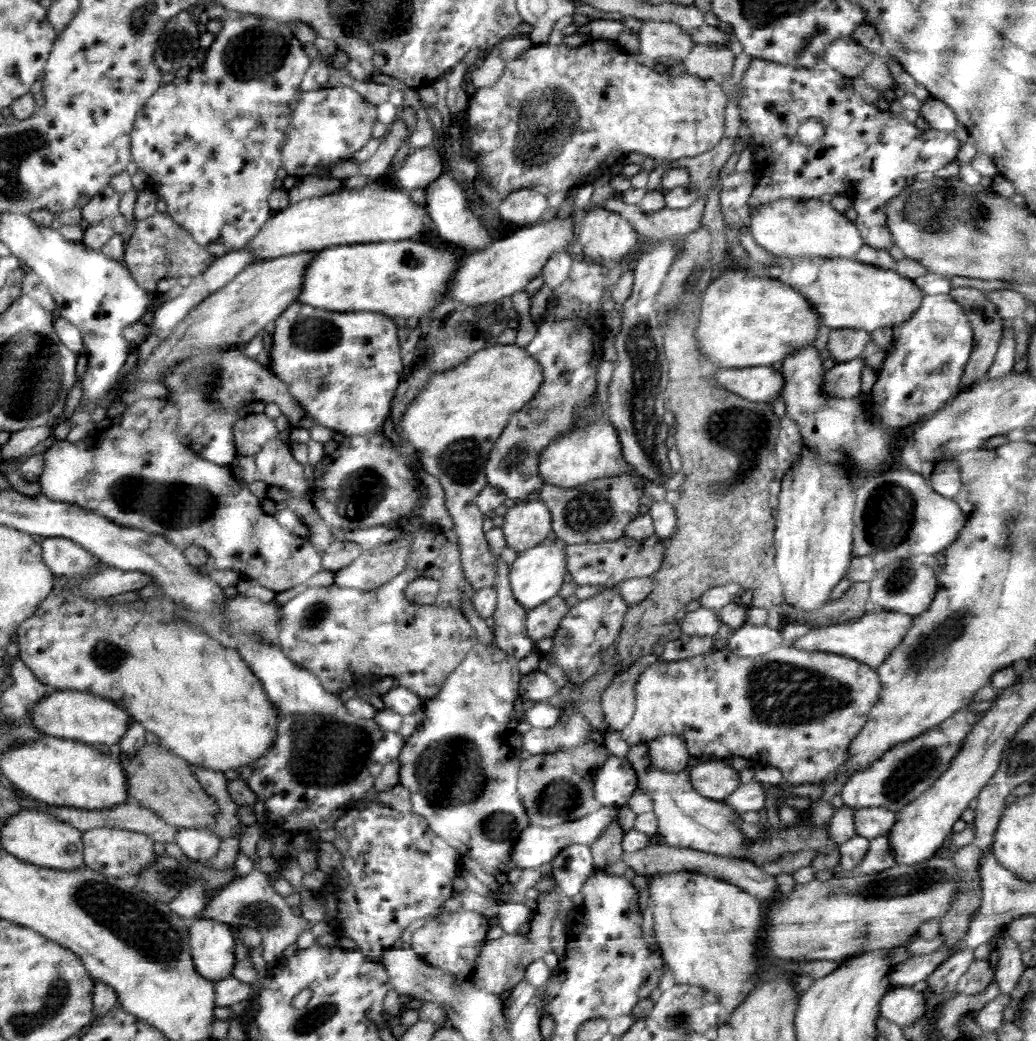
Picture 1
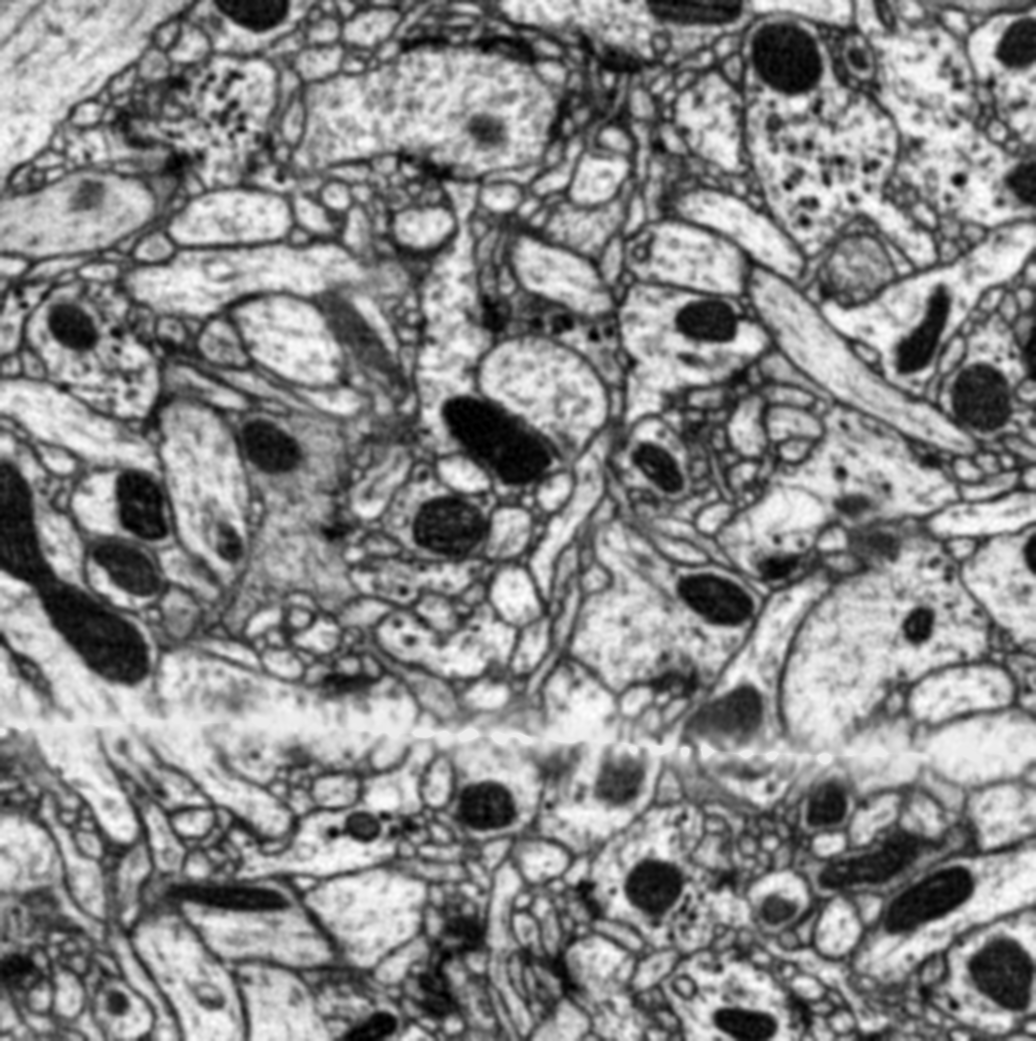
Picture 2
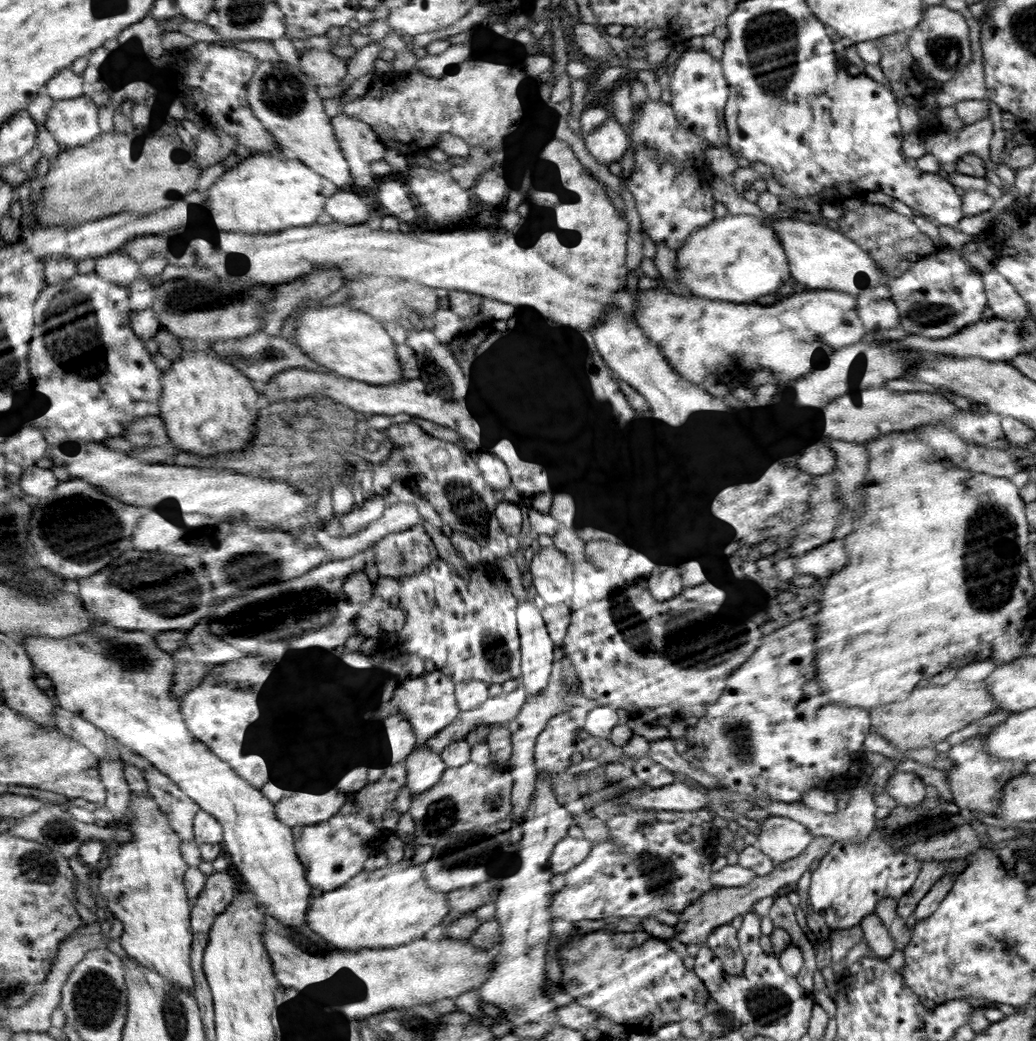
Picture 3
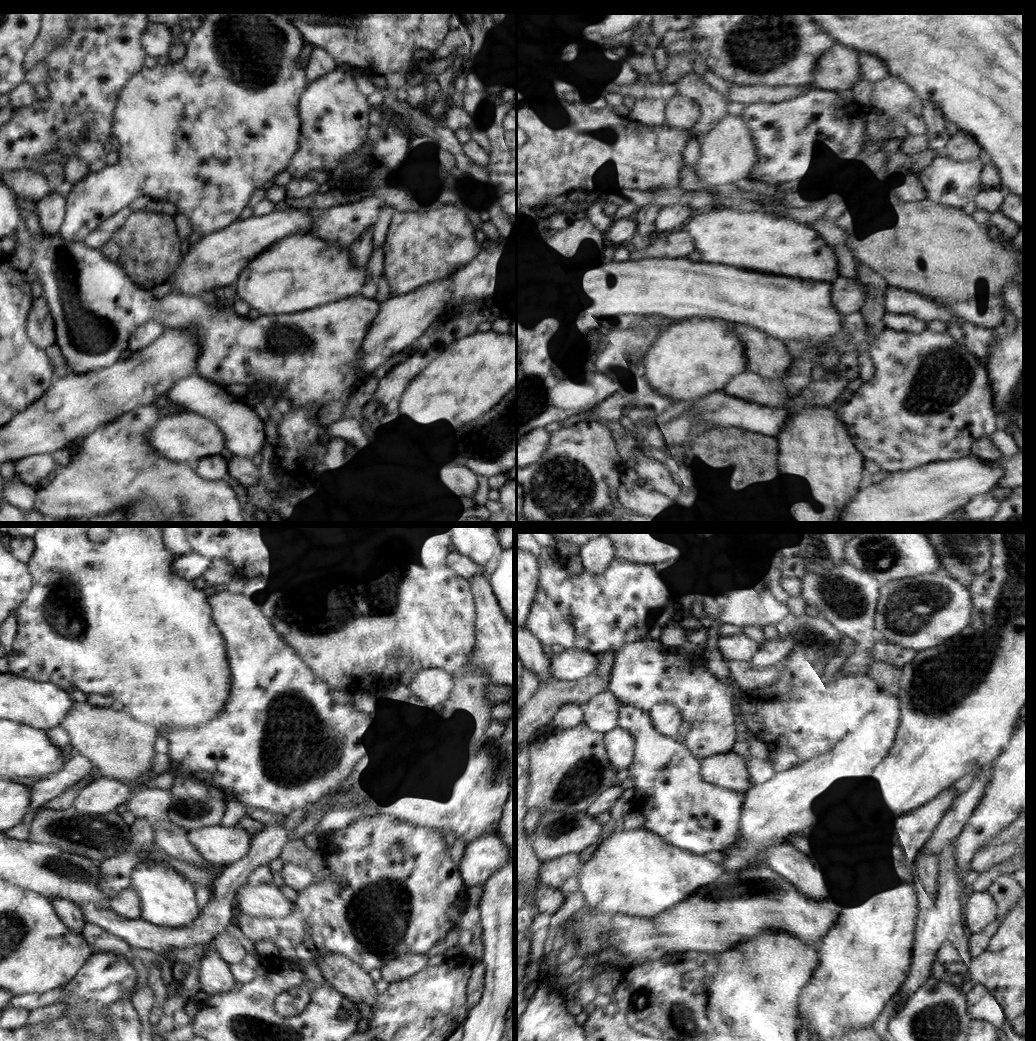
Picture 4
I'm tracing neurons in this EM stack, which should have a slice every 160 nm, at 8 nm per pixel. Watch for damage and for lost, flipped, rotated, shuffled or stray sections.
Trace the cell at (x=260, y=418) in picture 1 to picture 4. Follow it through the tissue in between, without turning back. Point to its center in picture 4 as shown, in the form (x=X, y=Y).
(x=186, y=437)

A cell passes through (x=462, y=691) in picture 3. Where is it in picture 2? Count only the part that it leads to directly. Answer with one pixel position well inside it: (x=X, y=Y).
(x=485, y=693)

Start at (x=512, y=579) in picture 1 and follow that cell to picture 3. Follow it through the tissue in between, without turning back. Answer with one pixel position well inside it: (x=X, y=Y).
(x=538, y=652)

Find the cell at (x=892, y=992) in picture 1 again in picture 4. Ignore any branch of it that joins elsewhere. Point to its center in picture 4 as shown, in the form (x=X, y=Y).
(x=928, y=1032)

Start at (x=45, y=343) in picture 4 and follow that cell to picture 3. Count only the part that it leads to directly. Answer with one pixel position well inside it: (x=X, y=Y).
(x=1004, y=303)

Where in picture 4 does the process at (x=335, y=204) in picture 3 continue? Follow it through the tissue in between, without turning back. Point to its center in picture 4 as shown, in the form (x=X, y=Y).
(x=673, y=244)

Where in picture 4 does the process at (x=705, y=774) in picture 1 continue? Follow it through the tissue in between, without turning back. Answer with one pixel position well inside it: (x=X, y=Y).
(x=726, y=770)

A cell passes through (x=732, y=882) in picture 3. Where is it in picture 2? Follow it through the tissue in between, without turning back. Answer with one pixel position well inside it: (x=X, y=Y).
(x=779, y=900)

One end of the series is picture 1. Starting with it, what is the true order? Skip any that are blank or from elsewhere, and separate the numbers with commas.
1, 2, 4, 3

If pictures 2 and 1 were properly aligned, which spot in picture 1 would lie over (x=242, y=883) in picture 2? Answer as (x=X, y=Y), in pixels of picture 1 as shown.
(x=809, y=880)

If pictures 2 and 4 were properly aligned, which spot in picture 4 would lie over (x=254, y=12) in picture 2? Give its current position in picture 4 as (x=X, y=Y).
(x=763, y=50)

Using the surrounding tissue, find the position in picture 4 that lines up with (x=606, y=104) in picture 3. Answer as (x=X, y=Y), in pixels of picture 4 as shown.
(x=426, y=126)

